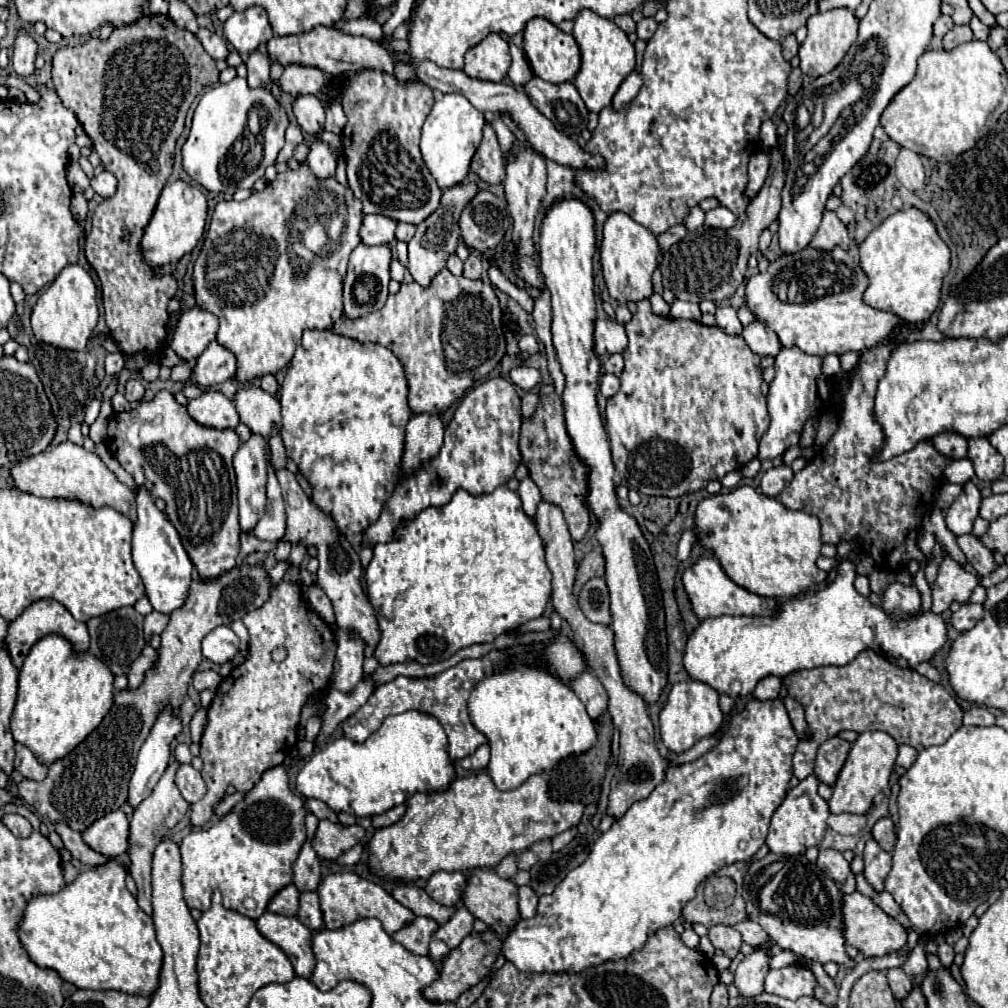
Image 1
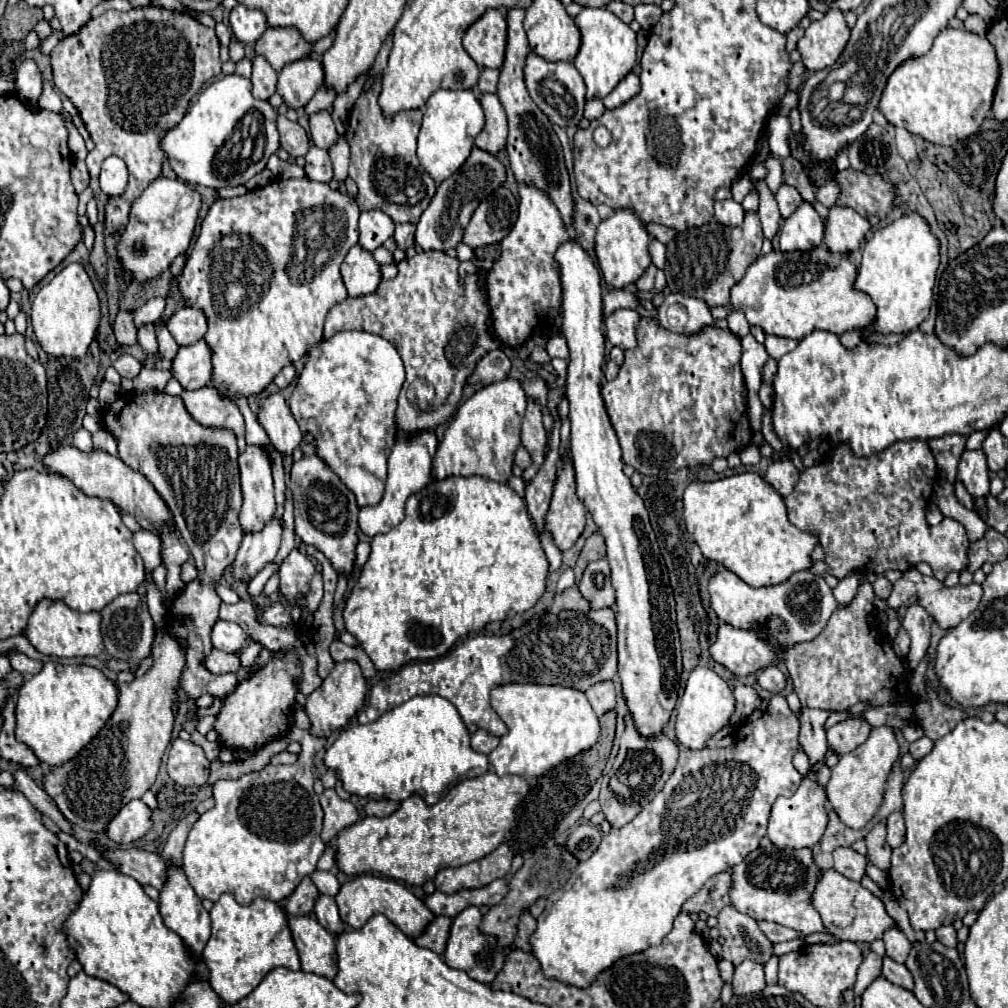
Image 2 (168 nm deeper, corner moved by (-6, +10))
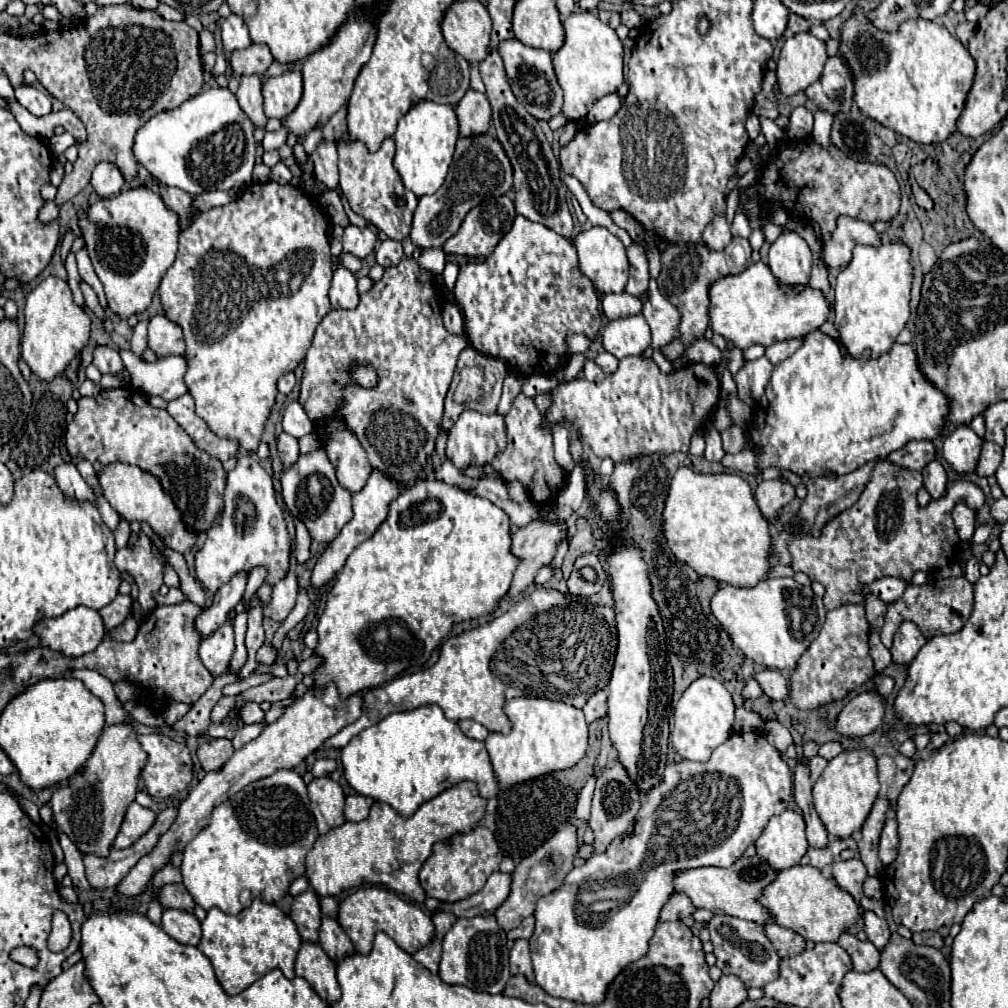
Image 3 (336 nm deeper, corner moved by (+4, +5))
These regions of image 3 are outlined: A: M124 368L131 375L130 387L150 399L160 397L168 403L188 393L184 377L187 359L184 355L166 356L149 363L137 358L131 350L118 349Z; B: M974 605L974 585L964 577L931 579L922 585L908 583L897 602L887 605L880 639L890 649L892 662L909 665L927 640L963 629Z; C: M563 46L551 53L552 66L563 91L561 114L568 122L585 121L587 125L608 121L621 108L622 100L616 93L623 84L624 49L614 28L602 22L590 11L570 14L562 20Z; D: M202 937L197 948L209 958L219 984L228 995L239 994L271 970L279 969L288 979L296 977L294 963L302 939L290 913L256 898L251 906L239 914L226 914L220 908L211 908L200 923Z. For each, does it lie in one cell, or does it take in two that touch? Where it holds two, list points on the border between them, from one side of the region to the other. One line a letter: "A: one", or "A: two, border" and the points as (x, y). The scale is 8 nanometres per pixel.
A: one
B: two, border (927, 639), (920, 633), (912, 621), (905, 620), (896, 629), (890, 648)
C: two, border (615, 93), (606, 93), (597, 100), (587, 111), (584, 120)
D: one

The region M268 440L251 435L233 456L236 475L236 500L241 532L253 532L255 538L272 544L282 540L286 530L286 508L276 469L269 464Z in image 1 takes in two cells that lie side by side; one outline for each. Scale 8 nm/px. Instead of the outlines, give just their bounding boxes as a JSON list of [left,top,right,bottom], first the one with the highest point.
[[233,435,269,532],[253,464,286,544]]

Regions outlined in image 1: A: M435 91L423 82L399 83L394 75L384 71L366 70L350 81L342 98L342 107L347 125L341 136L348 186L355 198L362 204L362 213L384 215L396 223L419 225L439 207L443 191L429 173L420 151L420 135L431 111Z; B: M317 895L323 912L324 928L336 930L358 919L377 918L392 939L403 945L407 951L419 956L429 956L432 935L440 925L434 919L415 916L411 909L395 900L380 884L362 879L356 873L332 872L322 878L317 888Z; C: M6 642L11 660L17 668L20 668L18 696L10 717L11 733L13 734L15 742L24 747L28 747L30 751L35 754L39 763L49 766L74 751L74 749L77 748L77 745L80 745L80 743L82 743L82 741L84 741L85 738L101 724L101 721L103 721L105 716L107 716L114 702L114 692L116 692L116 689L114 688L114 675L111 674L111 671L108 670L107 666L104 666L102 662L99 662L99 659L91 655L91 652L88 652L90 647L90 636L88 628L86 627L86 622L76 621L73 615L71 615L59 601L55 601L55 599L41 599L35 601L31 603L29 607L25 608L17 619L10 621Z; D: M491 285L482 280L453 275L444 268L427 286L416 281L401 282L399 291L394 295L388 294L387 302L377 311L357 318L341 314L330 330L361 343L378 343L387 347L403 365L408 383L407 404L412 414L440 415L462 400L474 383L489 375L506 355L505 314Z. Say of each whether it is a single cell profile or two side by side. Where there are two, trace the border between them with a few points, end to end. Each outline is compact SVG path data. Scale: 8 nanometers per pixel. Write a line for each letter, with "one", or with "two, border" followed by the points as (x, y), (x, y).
A: one
B: two, border (416, 916), (408, 924), (391, 935)
C: two, border (87, 652), (75, 652), (60, 634), (46, 634), (30, 649), (20, 668)
D: one

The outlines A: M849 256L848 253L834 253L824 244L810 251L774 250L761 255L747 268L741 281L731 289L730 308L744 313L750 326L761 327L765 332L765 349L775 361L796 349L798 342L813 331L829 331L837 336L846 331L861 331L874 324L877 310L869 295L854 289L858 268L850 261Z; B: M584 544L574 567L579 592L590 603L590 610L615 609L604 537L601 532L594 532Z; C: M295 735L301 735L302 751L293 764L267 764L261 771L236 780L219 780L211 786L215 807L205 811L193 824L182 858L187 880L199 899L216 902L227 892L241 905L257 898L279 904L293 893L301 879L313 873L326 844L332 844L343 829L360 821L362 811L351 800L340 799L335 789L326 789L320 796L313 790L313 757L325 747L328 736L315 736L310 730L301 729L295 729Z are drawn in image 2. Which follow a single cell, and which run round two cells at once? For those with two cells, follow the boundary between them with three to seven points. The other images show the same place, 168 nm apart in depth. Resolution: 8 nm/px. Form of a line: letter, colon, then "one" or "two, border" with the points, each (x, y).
A: two, border (765, 334), (776, 334), (798, 341)
B: two, border (605, 558), (601, 557), (593, 560), (584, 569), (578, 582)
C: two, border (320, 796), (319, 804), (323, 817), (319, 836), (325, 844)

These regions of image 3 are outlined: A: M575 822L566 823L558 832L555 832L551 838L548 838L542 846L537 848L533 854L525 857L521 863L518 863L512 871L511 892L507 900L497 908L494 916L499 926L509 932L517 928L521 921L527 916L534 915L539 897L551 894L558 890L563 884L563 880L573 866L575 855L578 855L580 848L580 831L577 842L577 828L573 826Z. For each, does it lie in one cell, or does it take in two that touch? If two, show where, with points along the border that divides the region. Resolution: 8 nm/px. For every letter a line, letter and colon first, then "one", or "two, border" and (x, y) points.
A: one

